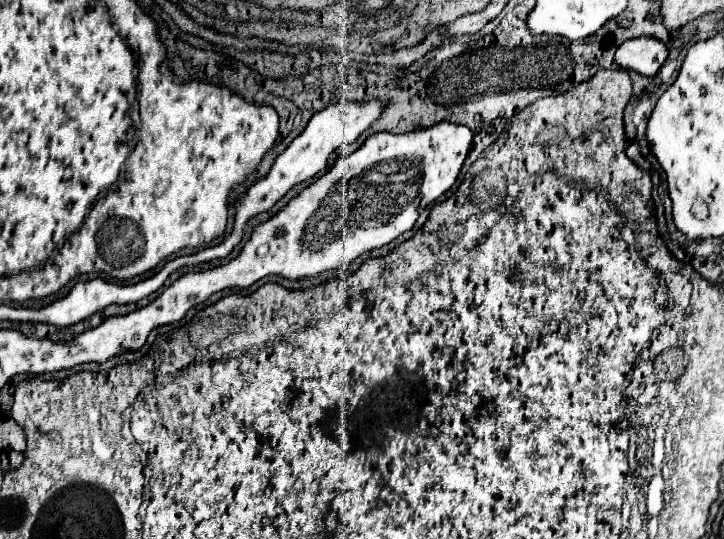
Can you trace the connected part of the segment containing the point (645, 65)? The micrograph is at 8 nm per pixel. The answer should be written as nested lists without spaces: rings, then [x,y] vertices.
[[[640,36],[624,42],[616,50],[616,64],[642,76],[656,76],[668,56],[668,48],[654,36]]]

